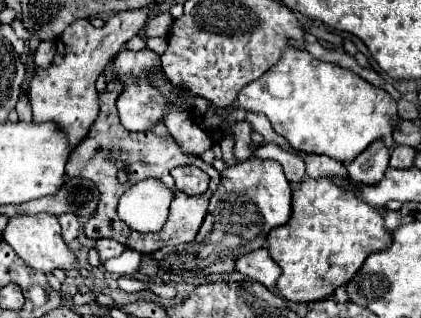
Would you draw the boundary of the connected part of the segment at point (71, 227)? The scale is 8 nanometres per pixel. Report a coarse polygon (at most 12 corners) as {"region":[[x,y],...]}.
{"region":[[71,213],[59,217],[65,243],[79,235],[79,221]]}

